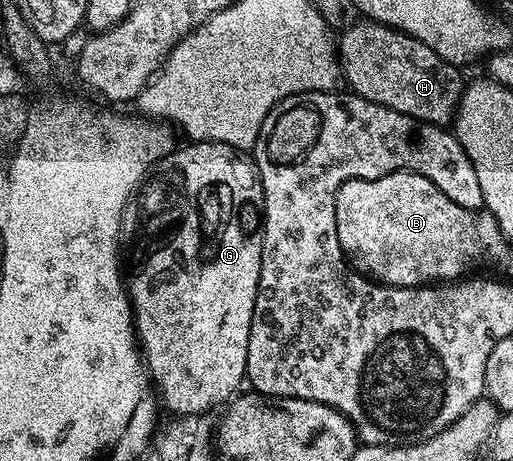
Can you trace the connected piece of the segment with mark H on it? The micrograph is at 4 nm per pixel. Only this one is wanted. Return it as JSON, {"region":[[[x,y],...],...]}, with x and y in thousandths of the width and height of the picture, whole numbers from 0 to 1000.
{"region":[[[698,46],[680,52],[663,69],[655,95],[665,161],[671,178],[680,178],[678,195],[715,219],[731,219],[731,228],[754,228],[754,236],[770,236],[821,267],[838,267],[850,275],[873,278],[881,269],[891,232],[899,223],[899,204],[906,200],[906,180],[899,171],[901,156],[883,139],[864,132],[848,106],[825,98],[825,89],[803,85],[784,67],[768,67],[743,50]]]}

